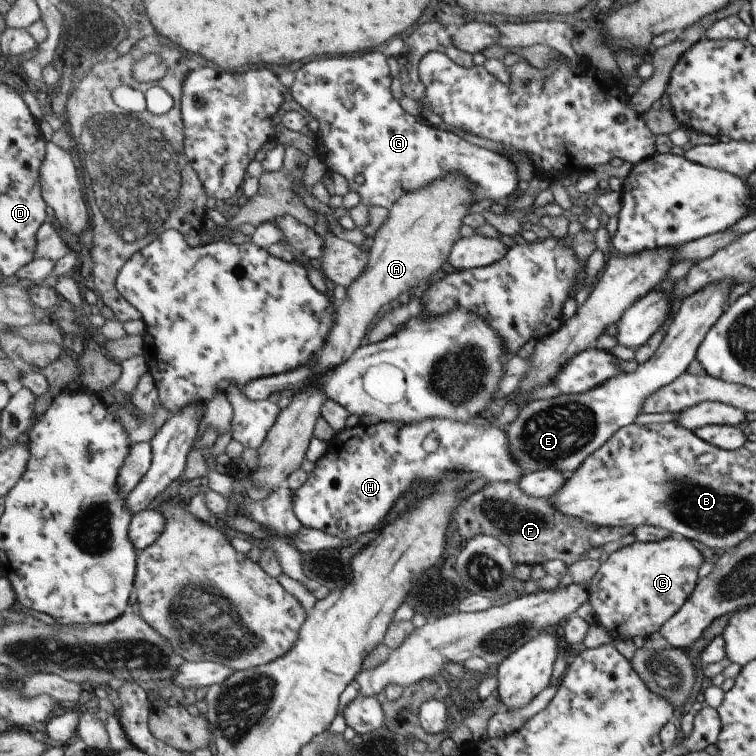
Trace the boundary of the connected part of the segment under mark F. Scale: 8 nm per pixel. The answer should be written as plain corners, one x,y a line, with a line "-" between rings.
501,481
487,482
481,490
467,497
467,500
461,504
461,508
457,508
457,524
459,524
461,536
467,542
477,535
494,536
511,550
511,556
515,564
533,565
538,569
549,560
561,560
565,565
579,562
591,550
595,550
599,546
605,546
613,540
619,540
631,531
630,527
599,527
597,524
589,524
589,522
583,522
583,520
573,518
573,516
565,516
563,512
553,508
553,502
549,498
529,496
521,490
521,484

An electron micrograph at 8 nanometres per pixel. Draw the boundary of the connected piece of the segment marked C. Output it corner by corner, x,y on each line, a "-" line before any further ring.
671,536
659,542
641,543
635,541
622,546
604,557
603,563
594,574
590,584
590,606
594,612
595,622
603,625
615,640
632,639
633,636
646,638
659,631
668,619
676,614
681,605
697,584
697,570
703,561
696,543
690,539

